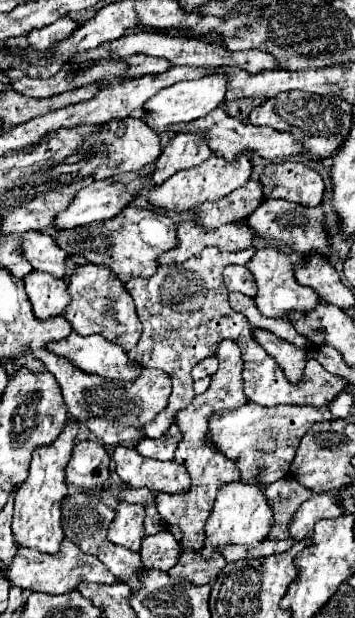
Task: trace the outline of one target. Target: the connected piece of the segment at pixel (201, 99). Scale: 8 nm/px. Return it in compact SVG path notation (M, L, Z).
M209 75L209 77L197 79L197 81L175 83L171 87L161 89L157 95L153 95L153 99L149 99L145 103L145 109L143 109L145 121L155 133L165 133L175 123L189 123L189 121L201 119L207 113L211 113L225 99L225 91L227 91L225 75Z

